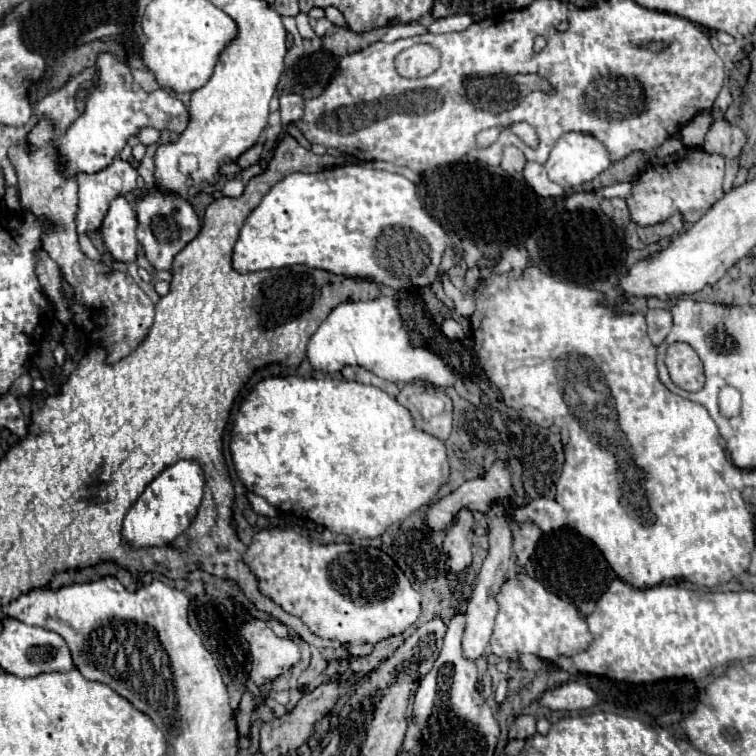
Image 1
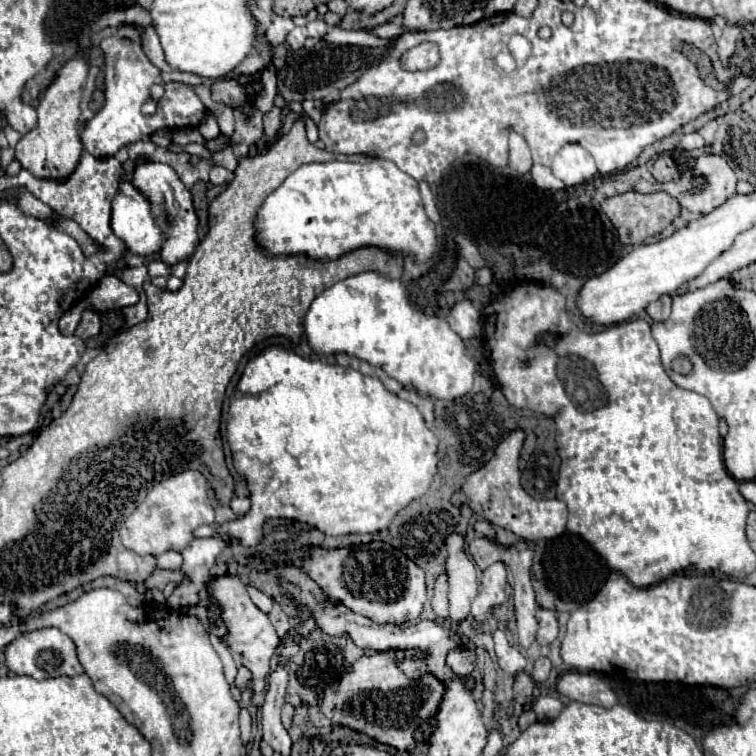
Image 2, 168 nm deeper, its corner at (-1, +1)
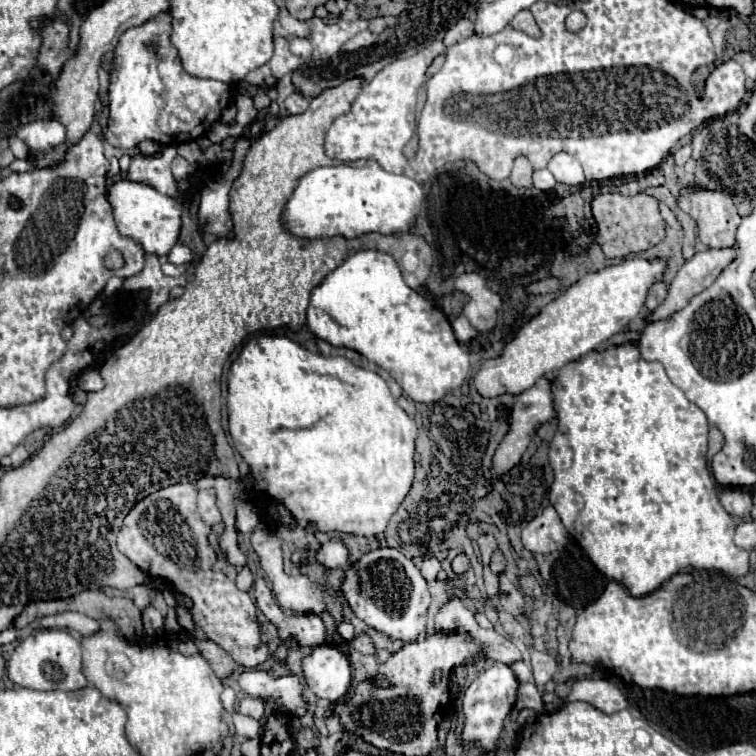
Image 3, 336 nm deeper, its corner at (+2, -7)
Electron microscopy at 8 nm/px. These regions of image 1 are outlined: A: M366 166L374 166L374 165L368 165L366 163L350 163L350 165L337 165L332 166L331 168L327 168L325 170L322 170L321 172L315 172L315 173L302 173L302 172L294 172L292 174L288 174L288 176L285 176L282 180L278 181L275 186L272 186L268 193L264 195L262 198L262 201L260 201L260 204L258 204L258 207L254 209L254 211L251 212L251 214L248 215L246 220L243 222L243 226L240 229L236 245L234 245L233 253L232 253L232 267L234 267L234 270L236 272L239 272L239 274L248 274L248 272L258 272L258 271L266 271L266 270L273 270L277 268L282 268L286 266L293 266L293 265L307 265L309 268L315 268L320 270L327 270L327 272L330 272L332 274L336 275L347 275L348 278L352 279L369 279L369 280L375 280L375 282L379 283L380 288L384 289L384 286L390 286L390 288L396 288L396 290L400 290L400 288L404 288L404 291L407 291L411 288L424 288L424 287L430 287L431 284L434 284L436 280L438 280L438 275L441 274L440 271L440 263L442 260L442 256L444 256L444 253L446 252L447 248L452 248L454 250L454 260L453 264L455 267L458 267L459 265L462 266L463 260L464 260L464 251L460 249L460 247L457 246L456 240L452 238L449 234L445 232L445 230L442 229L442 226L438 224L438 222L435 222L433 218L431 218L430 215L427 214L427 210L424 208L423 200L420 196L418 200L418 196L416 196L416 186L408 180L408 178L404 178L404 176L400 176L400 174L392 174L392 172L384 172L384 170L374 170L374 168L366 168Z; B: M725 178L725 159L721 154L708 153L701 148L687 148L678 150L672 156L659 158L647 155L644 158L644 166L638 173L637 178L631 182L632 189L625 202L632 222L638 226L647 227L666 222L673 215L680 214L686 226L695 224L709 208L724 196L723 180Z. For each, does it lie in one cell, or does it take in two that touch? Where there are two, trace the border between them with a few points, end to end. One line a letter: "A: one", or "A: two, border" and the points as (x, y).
A: one
B: one

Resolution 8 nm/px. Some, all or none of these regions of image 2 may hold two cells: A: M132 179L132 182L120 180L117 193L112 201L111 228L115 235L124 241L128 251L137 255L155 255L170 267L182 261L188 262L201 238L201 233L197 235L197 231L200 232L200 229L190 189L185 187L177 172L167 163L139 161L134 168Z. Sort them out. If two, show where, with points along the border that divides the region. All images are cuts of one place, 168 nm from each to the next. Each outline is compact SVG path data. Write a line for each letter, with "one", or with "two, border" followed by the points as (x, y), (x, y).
A: two, border (132, 181), (132, 184), (150, 202), (155, 220), (165, 236), (162, 247), (157, 255)

